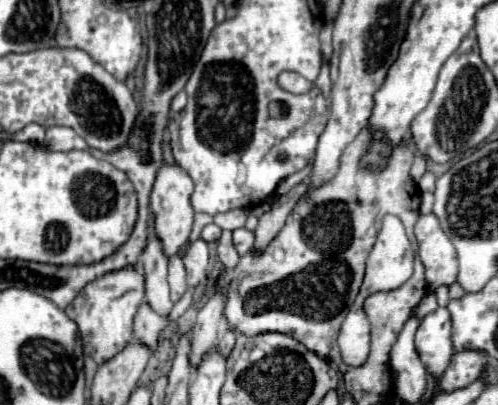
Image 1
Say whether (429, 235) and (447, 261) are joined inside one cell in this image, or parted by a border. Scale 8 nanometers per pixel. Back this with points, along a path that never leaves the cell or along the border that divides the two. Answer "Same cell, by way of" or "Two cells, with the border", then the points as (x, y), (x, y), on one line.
Same cell, by way of (436, 252)

